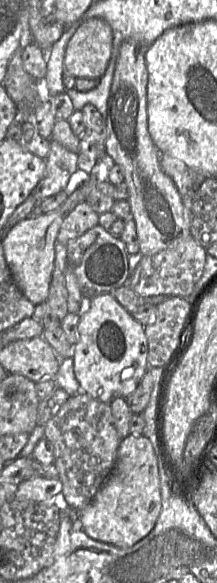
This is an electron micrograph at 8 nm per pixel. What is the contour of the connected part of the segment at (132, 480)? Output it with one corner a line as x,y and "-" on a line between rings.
128,434
121,440
114,469
90,503
79,511
81,529
90,538
116,547
131,547
154,528
162,508
158,458
151,441

